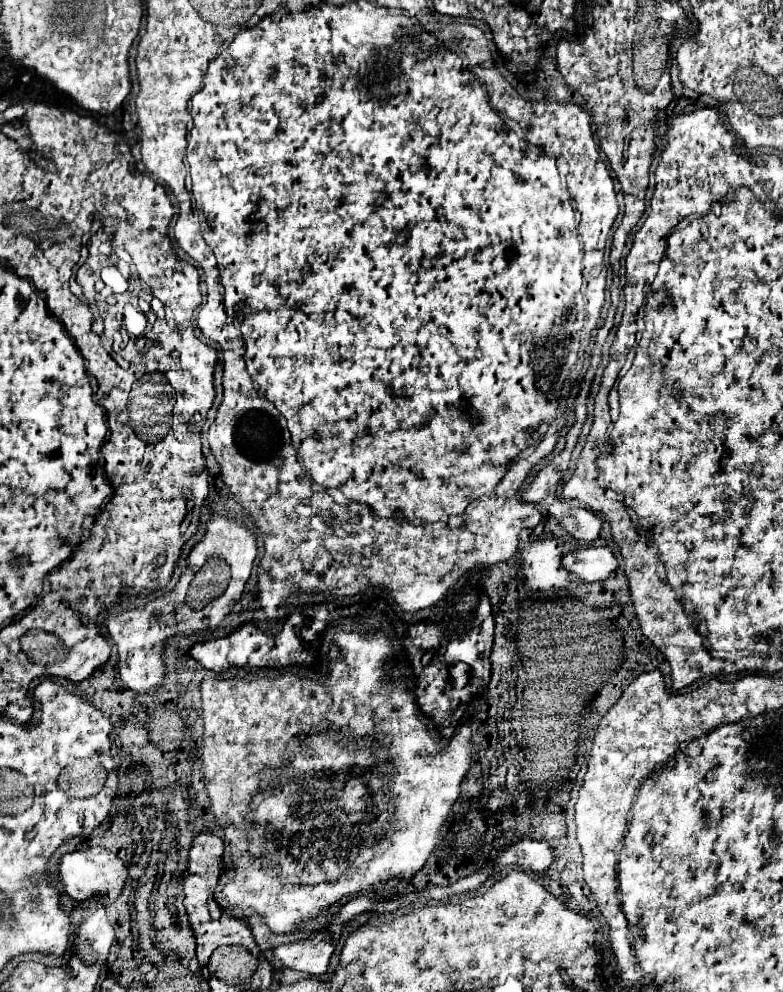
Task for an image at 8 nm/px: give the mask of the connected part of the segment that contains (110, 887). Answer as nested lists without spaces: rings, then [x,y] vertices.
[[[81,847],[73,853],[65,853],[59,861],[59,869],[57,869],[57,879],[65,891],[65,895],[69,895],[71,899],[89,899],[93,895],[109,895],[111,899],[115,899],[127,879],[127,869],[123,865],[123,861],[107,851],[105,847]]]

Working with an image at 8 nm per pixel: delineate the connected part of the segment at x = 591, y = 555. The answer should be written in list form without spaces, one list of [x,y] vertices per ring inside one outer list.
[[[585,547],[563,555],[563,567],[583,581],[601,581],[607,579],[617,569],[617,559],[609,547]]]

